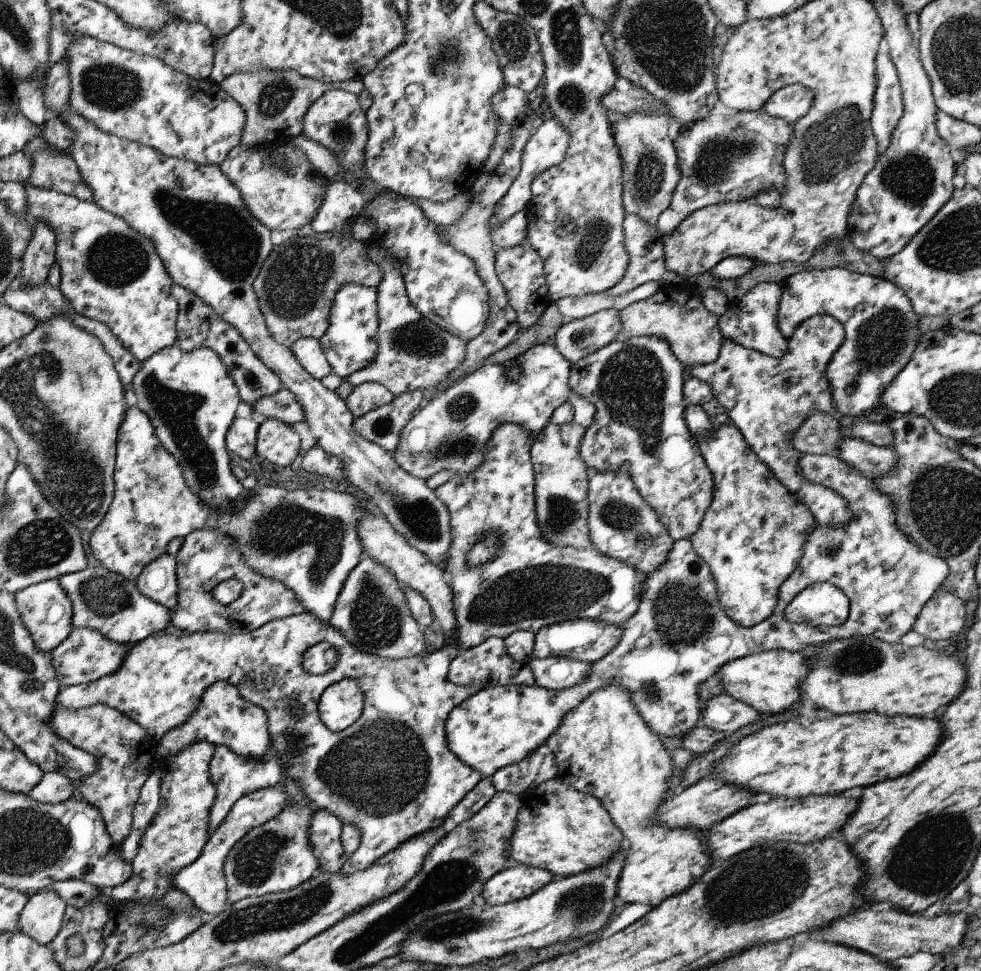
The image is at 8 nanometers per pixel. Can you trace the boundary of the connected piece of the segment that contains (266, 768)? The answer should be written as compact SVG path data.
M272 741L270 742L270 750L267 750L265 756L259 758L259 760L247 760L247 758L241 758L239 754L235 754L235 752L231 752L229 747L214 746L214 757L210 759L209 774L211 784L215 786L216 797L214 805L211 806L210 821L207 822L207 826L211 826L210 833L213 833L217 826L222 825L239 798L246 797L247 794L263 788L276 786L283 781L284 767L277 756L279 756L279 752L273 750Z

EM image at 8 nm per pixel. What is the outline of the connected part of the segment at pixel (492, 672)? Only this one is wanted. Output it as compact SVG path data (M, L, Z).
M489 637L478 646L463 649L449 660L447 680L455 686L475 686L479 690L496 685L531 686L534 683L529 664L511 658L501 637Z

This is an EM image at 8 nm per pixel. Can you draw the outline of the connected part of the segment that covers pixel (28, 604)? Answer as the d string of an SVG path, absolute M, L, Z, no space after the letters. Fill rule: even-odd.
M58 579L39 582L35 585L27 586L26 589L14 593L19 615L27 631L30 632L34 640L34 646L42 652L50 652L62 641L66 641L67 636L72 632L71 624L71 600L61 589Z

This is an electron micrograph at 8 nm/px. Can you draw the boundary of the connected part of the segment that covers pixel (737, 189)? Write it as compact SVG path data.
M754 109L737 112L733 116L704 116L687 130L678 132L672 142L677 154L679 182L671 194L669 206L653 224L657 235L671 234L679 222L702 207L725 200L747 201L759 190L767 188L777 188L780 192L785 185L783 152L791 140L792 126L781 118L773 118Z

